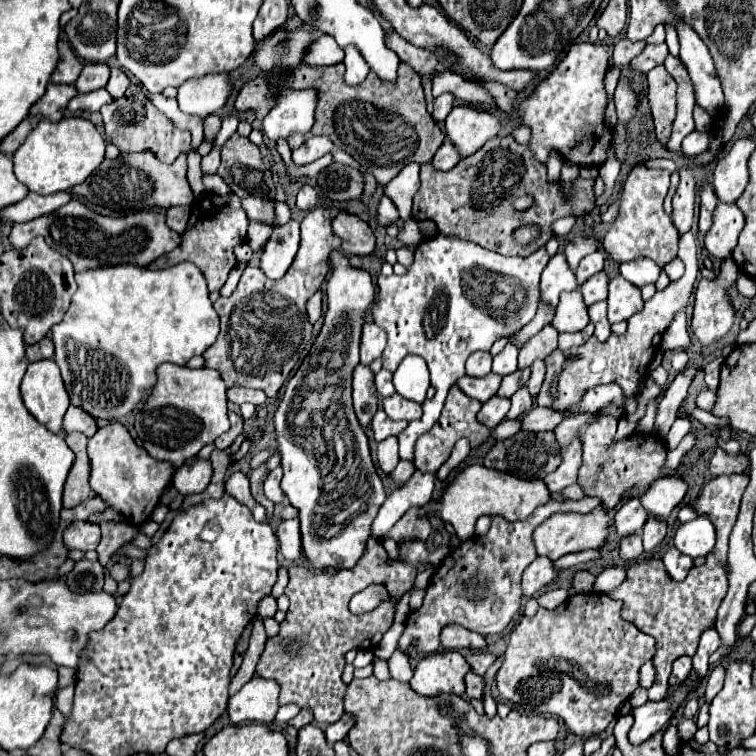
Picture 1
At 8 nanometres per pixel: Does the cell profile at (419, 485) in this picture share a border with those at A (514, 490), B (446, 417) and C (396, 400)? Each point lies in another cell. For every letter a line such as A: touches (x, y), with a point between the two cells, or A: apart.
A: touches (427, 502)
B: touches (425, 471)
C: apart

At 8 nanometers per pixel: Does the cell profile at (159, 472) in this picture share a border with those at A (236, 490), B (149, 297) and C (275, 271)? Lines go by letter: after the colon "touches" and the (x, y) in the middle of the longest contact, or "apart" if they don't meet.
A: apart
B: touches (109, 420)
C: apart

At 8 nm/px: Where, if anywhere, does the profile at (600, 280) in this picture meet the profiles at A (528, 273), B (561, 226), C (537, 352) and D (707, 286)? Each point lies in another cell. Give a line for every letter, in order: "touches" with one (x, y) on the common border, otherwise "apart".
A: apart
B: apart
C: apart
D: apart

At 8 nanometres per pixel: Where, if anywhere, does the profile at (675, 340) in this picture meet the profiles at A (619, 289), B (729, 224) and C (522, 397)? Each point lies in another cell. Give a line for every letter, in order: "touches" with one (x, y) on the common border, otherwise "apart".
A: apart
B: apart
C: apart

